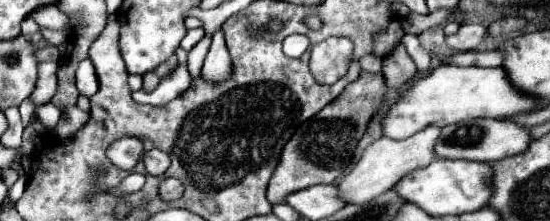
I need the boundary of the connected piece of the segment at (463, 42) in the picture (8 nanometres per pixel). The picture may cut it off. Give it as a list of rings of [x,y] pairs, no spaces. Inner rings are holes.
[[[462,25],[456,35],[446,37],[446,43],[456,51],[474,51],[482,43],[486,31],[488,27],[484,25]]]

